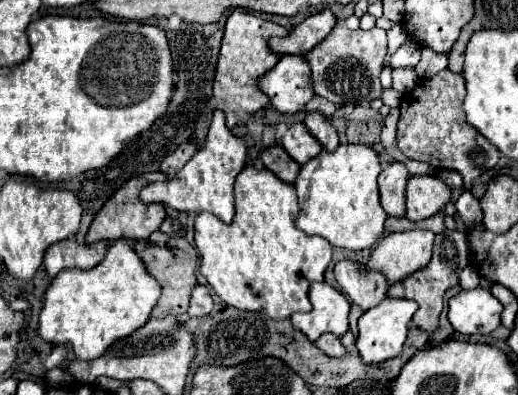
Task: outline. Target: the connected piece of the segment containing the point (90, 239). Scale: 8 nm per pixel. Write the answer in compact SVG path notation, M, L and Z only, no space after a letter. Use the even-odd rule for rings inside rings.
M147 173L147 175L141 175L141 177L133 177L131 181L127 181L103 207L101 211L95 215L91 227L89 227L89 233L85 235L85 241L87 243L97 243L101 239L105 241L117 241L117 239L147 239L153 231L159 229L159 225L163 223L165 219L165 207L163 205L143 205L139 201L139 191L151 183L151 181L163 181L163 173Z

